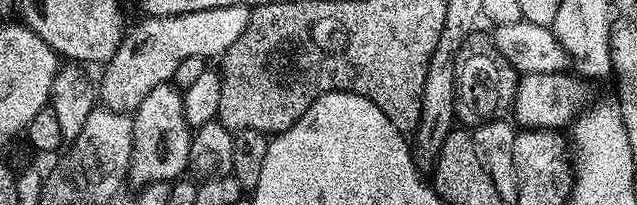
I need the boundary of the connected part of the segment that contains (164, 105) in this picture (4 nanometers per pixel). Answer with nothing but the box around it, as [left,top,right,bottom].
[129,82,192,186]

